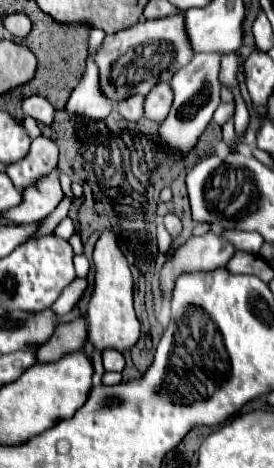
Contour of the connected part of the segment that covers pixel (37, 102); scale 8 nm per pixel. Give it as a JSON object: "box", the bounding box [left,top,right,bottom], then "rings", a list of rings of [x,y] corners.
{"box":[23,96,55,126],"rings":[[[29,96],[23,100],[23,112],[31,118],[35,118],[37,122],[51,126],[55,120],[55,108],[41,96]]]}

